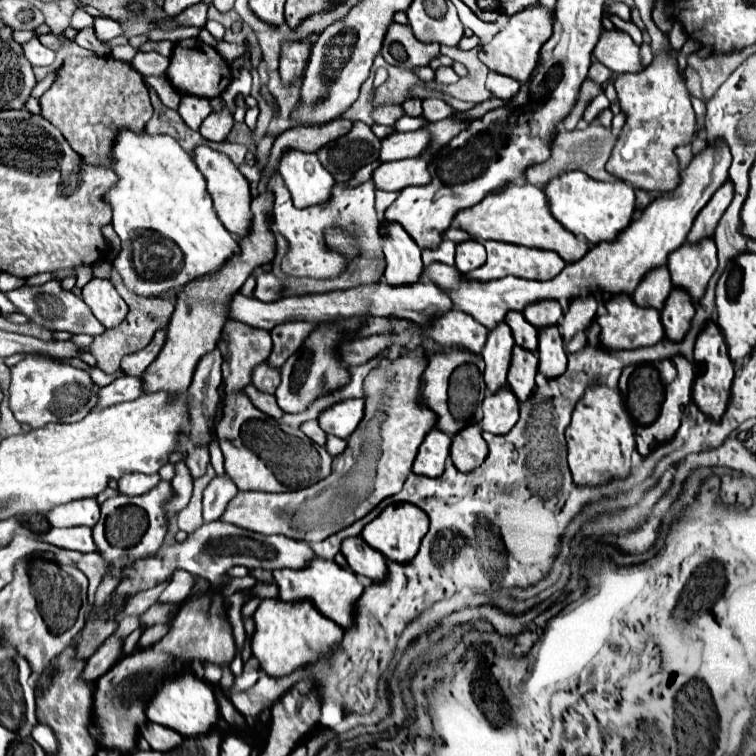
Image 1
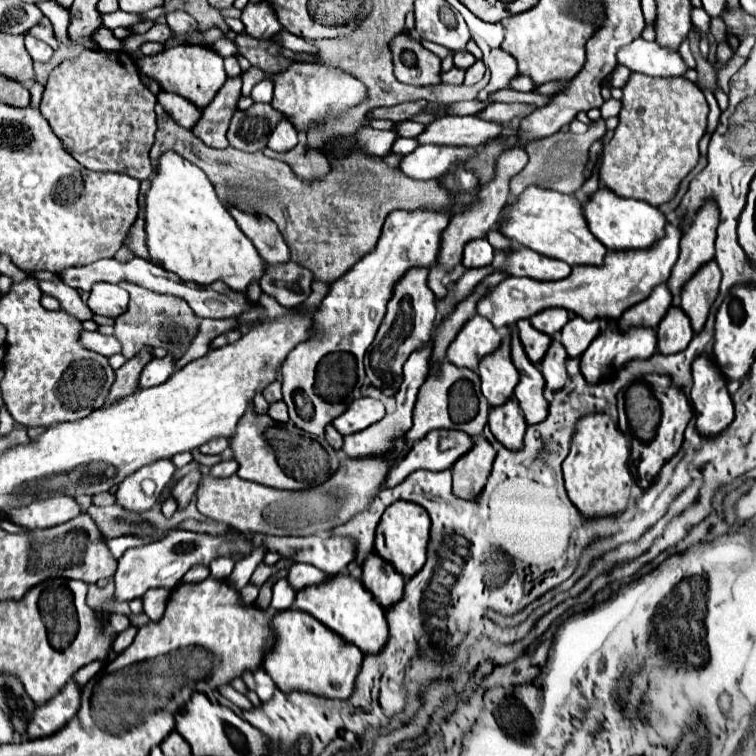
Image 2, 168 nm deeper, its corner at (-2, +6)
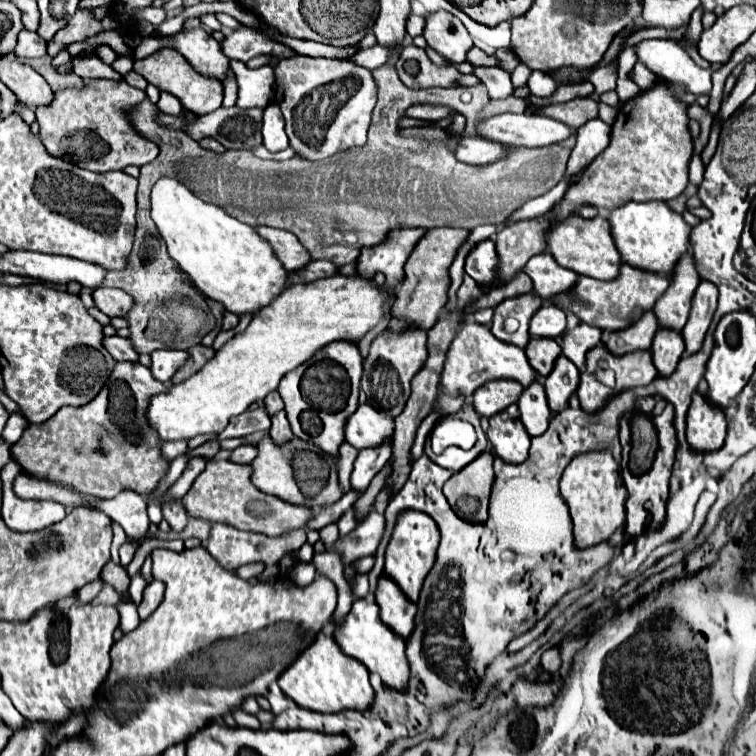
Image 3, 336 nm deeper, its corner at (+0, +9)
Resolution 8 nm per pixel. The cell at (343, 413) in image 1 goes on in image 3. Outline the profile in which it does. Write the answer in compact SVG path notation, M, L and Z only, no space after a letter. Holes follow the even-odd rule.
M362 404L346 422L346 442L354 448L376 448L386 440L392 440L394 420L374 410L368 404Z

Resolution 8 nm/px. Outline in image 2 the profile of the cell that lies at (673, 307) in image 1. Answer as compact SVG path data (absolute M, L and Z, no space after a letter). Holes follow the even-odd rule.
M670 307L658 325L658 351L664 355L684 351L692 341L692 325L680 307Z

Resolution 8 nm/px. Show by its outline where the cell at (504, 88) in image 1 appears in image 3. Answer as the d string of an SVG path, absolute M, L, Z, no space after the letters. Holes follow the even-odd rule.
M532 72L528 86L530 86L530 92L538 98L550 98L558 88L556 82L552 80L552 76L544 74L544 72Z

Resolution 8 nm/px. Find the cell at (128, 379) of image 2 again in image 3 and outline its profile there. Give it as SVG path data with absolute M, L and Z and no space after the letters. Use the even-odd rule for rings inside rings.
M118 362L110 380L106 382L106 388L102 388L102 392L90 404L84 404L82 408L60 408L50 420L42 424L30 424L22 438L10 448L12 458L22 466L24 472L40 480L64 484L96 498L114 498L122 490L150 496L166 476L170 460L162 456L162 440L158 440L154 428L146 424L146 404L150 402L150 396L166 390L168 386L154 380L152 372L140 362Z

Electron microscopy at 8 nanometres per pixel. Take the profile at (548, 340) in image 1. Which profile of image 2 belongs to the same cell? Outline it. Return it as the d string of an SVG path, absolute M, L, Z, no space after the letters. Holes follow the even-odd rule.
M552 339L552 345L540 363L540 371L546 379L548 389L552 389L552 391L562 389L564 383L568 381L566 359L568 359L568 353L564 351L564 345L558 339Z

